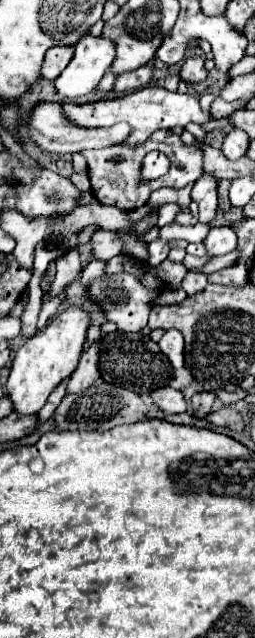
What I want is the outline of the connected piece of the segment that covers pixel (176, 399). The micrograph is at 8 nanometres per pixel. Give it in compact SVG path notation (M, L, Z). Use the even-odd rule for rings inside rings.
M164 387L162 391L150 393L152 401L164 411L164 413L184 413L188 409L182 391L176 391L172 387Z

